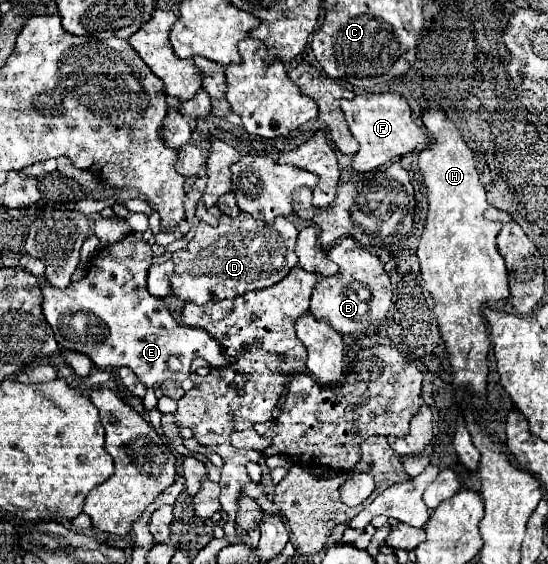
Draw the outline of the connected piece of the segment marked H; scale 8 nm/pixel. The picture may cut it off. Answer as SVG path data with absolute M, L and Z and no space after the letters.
M436 102L424 106L420 118L432 134L432 144L426 146L418 156L418 174L426 194L422 190L418 192L420 198L416 196L412 200L428 200L426 224L416 250L420 272L424 288L434 300L440 336L446 342L446 350L452 362L454 386L462 388L464 384L470 384L470 390L486 392L486 356L490 340L486 334L482 310L490 302L508 298L508 274L504 260L496 250L500 222L490 222L484 218L484 210L488 208L486 190L476 170L474 152L462 140L454 122Z

